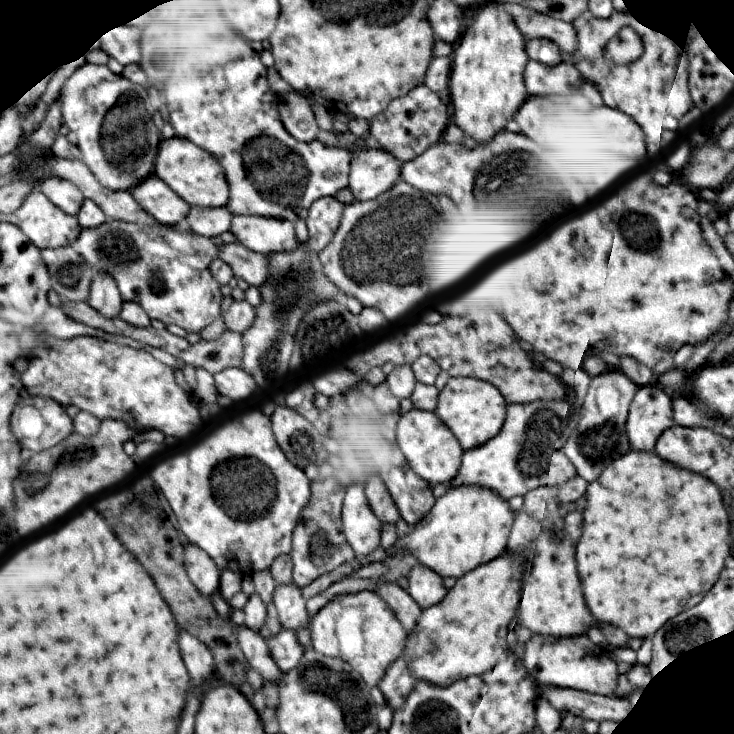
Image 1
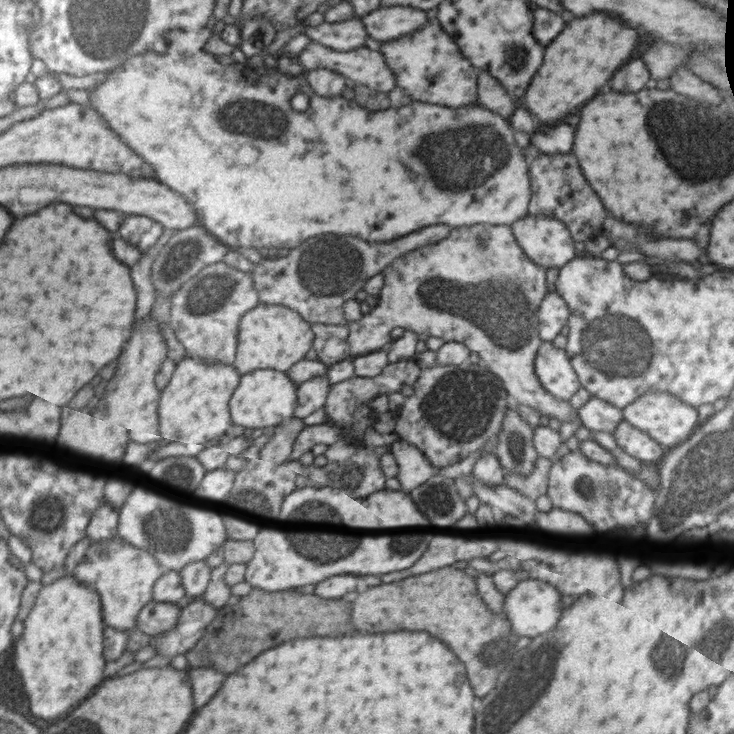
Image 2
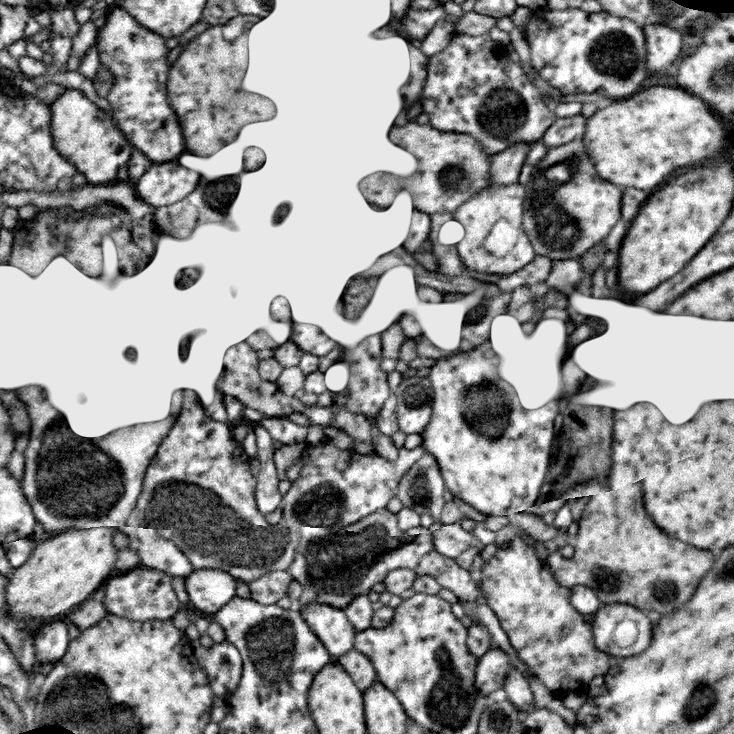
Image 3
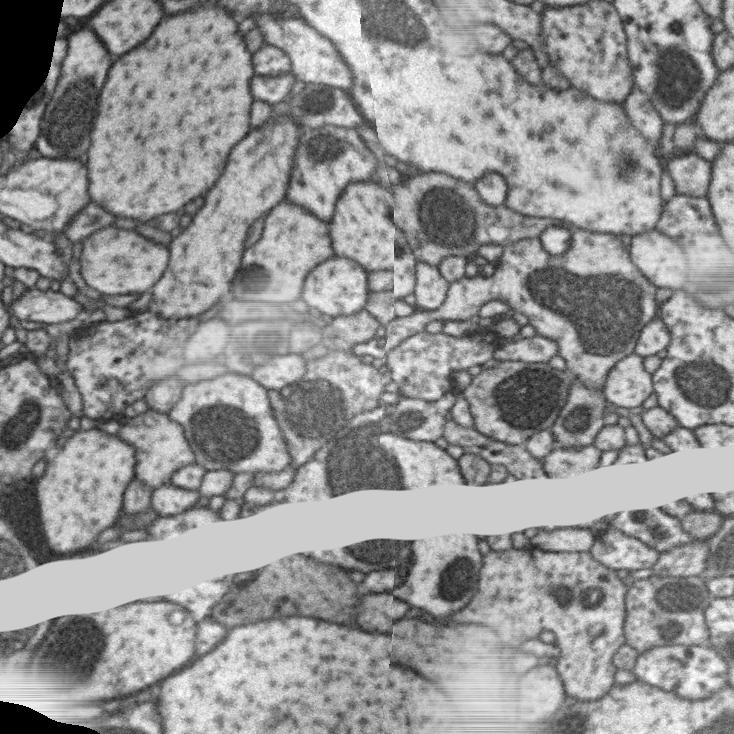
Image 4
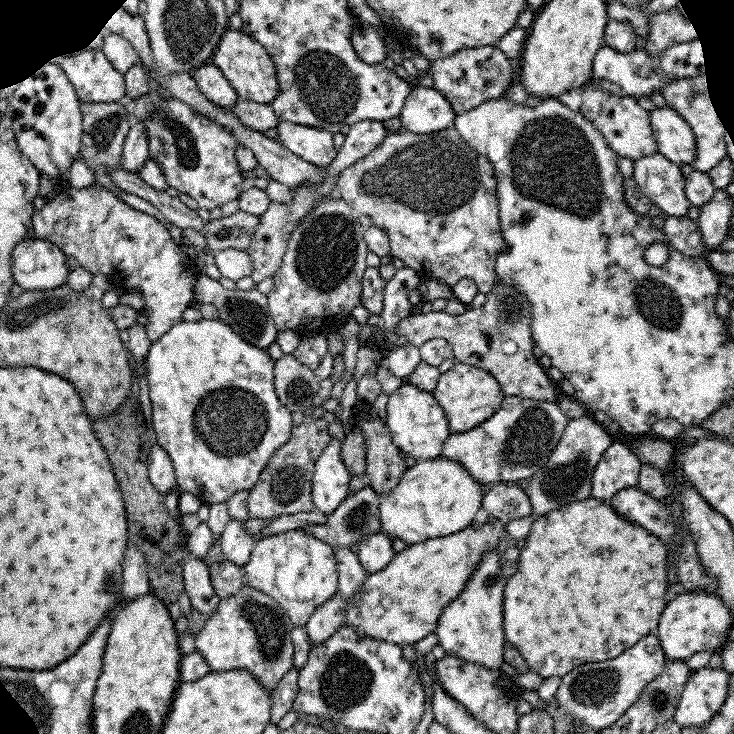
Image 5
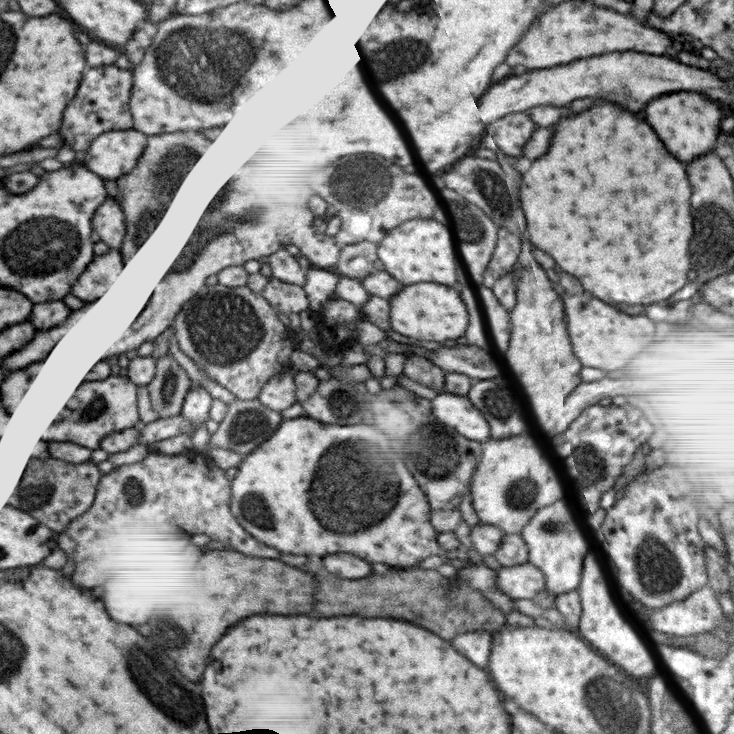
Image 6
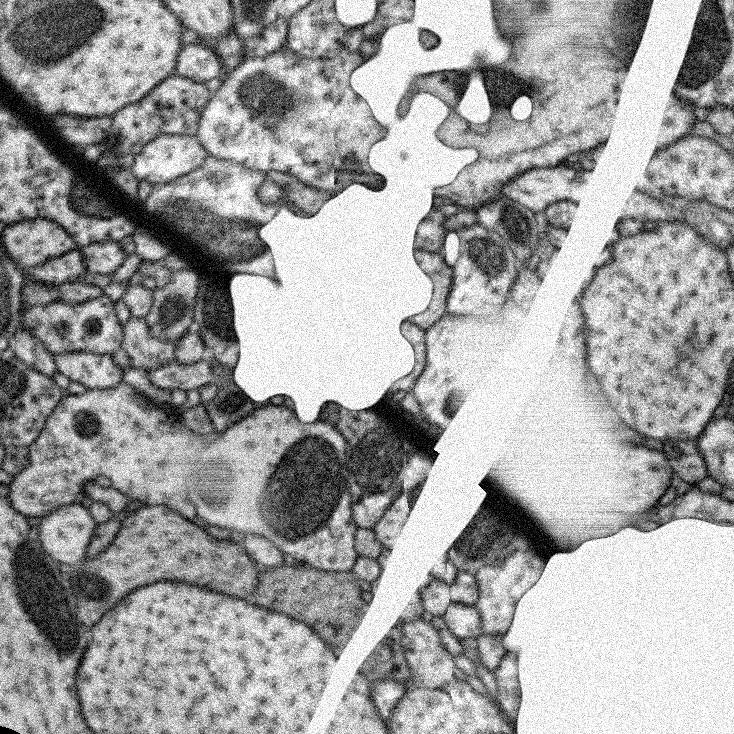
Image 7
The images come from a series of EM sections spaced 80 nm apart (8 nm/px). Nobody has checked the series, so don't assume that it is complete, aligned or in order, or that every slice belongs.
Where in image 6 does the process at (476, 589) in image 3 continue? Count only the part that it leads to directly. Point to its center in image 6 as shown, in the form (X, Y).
(168, 388)

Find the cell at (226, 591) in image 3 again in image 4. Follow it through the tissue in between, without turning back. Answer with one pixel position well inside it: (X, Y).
(658, 258)

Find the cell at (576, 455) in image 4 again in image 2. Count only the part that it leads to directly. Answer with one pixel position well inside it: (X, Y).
(537, 485)

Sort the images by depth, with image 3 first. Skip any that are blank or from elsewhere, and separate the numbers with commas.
3, 1, 5, 6, 2, 7, 4

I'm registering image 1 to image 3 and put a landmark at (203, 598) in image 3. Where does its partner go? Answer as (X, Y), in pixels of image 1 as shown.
(364, 161)

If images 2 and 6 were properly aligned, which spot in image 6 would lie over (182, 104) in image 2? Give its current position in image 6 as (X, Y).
(470, 9)

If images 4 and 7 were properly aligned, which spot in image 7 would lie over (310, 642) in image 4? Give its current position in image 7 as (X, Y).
(287, 641)

